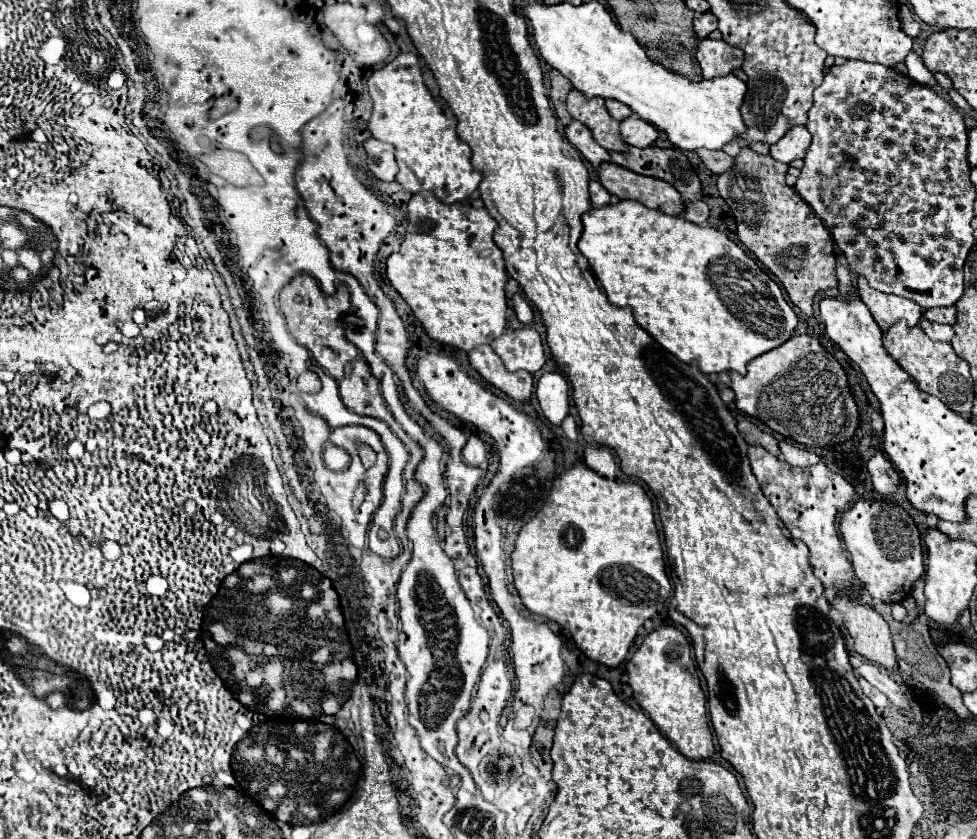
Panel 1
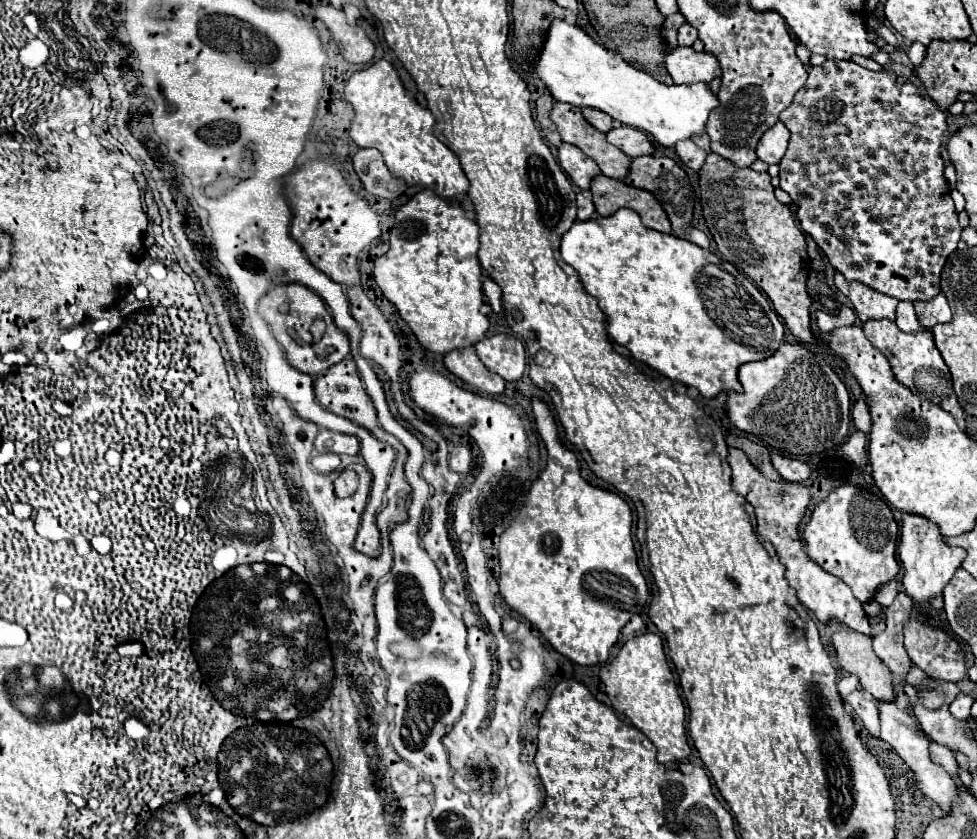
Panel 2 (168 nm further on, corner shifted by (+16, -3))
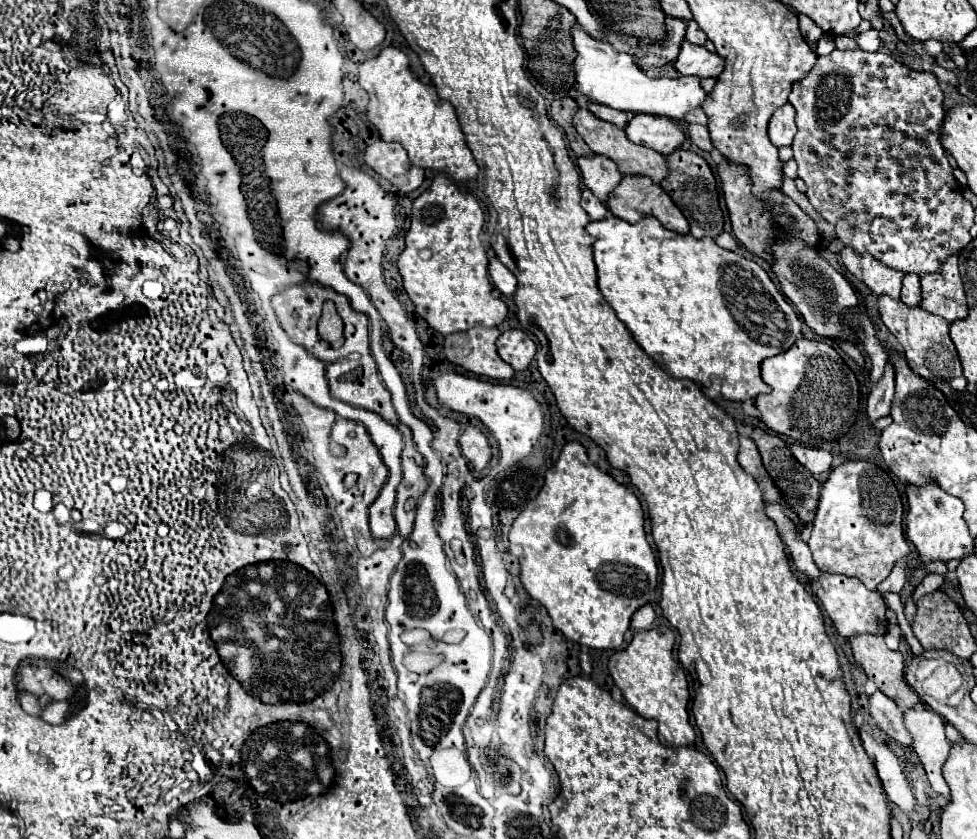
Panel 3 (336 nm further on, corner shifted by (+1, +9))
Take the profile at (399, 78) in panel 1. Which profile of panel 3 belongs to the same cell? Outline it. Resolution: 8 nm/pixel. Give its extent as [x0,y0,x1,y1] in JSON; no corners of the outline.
[359,47,479,181]

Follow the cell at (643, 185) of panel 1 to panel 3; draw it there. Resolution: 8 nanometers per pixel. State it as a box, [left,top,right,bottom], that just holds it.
[607,175,689,233]

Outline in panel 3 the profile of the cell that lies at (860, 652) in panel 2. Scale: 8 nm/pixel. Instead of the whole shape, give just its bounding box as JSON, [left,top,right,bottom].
[849,635,919,709]

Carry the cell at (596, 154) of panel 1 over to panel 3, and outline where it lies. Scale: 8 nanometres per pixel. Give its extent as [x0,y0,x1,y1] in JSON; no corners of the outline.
[577,155,621,203]

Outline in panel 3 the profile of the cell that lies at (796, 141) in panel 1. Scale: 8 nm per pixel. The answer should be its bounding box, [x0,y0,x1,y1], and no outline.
[769,103,795,147]

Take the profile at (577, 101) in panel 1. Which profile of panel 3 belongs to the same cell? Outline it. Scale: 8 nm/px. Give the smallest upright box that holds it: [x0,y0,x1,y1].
[573,107,667,183]

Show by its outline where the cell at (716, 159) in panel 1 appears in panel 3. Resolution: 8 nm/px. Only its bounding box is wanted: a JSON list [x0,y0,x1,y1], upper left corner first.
[689,125,715,151]

